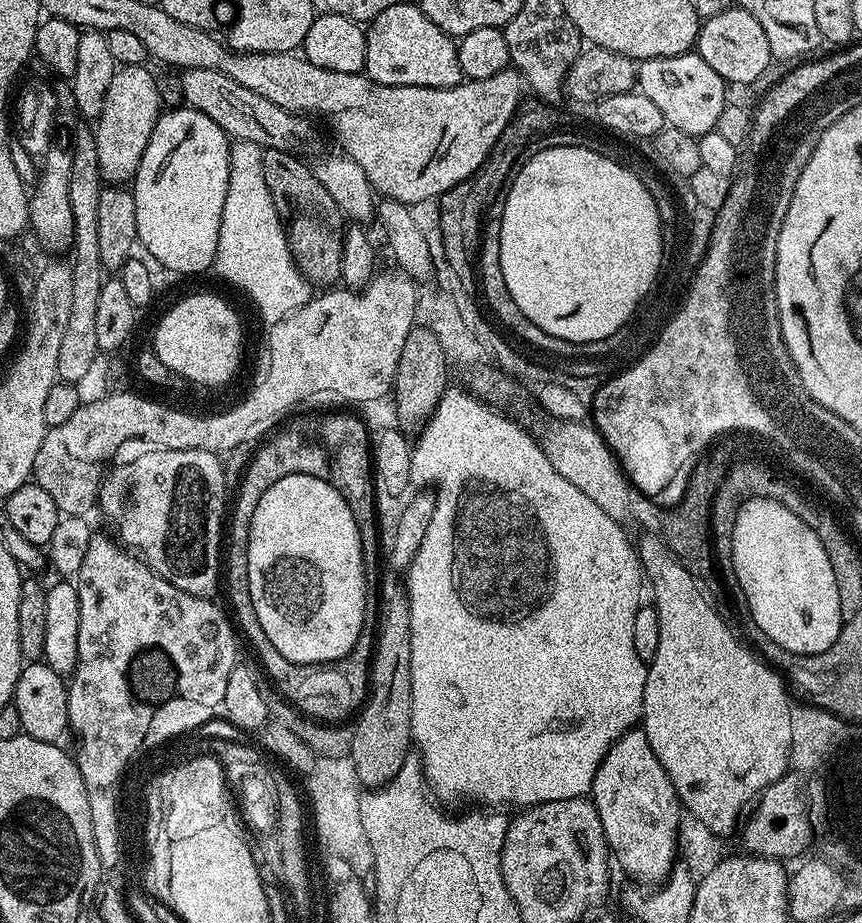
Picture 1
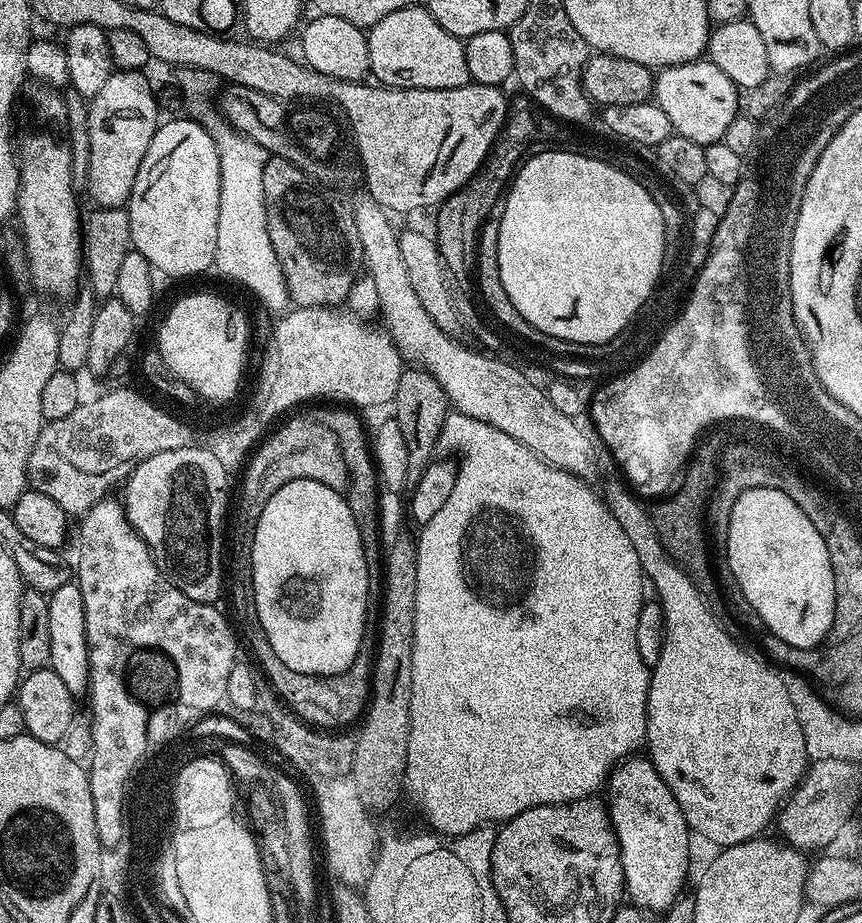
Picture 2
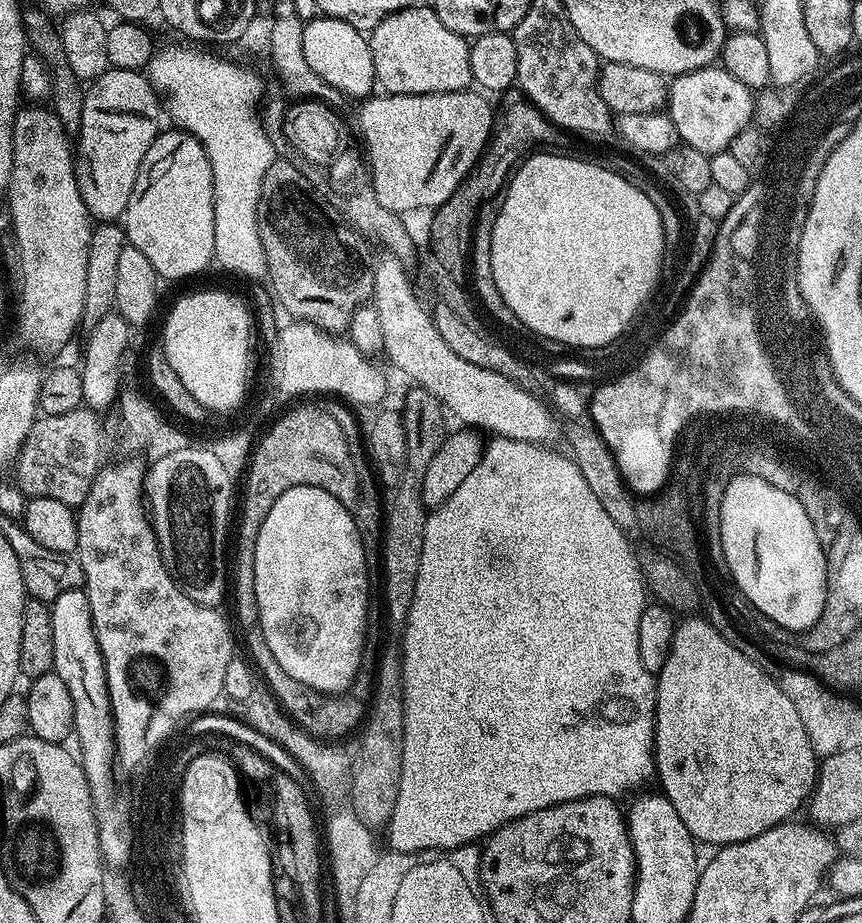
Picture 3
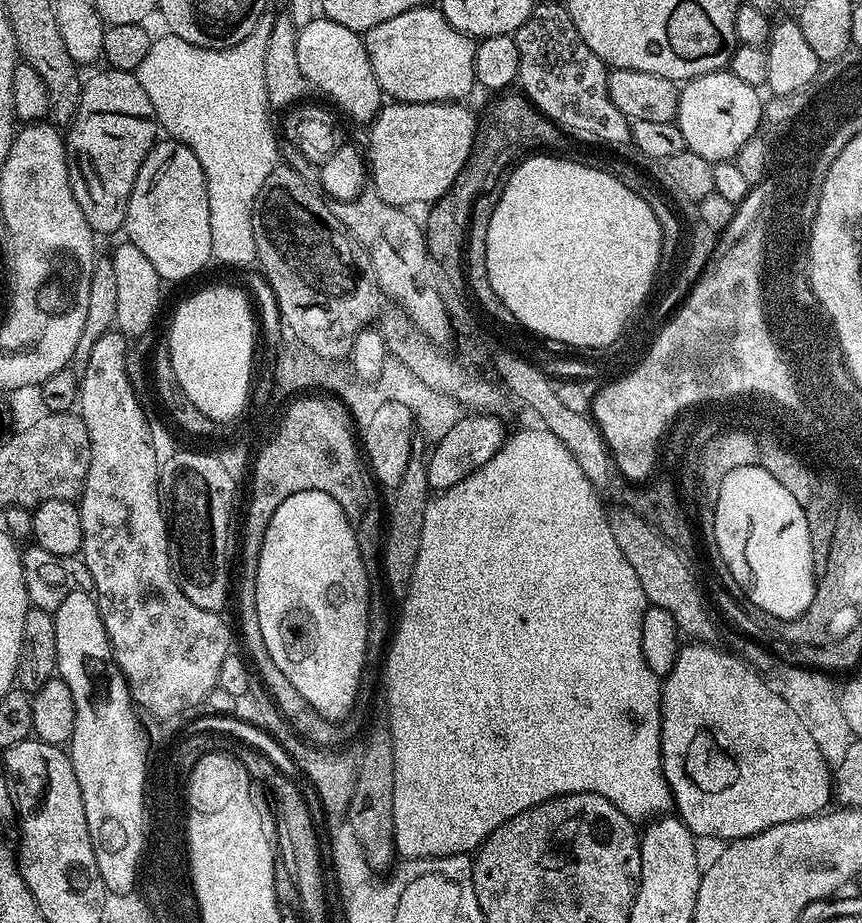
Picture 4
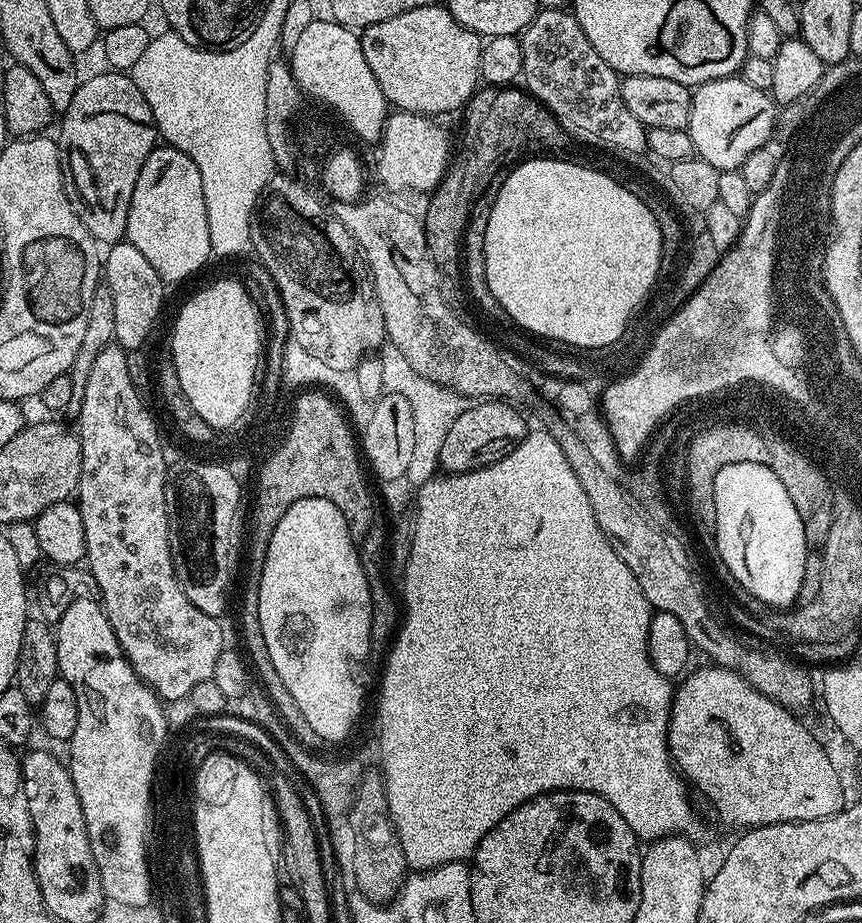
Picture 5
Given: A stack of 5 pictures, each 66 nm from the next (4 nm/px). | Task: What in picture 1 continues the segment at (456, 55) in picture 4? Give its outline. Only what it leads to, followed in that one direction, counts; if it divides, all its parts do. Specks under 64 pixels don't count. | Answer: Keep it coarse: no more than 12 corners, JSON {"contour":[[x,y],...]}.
{"contour":[[415,3],[367,25],[379,84],[453,88],[457,41]]}

